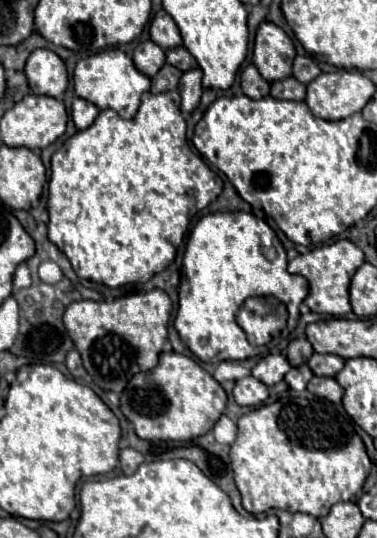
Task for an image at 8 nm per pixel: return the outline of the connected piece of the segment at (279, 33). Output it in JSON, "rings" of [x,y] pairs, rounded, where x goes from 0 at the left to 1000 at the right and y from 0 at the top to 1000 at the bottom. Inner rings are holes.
{"rings":[[[690,43],[674,72],[668,117],[706,151],[759,147],[775,132],[775,110],[785,106],[775,72],[727,43]]]}

